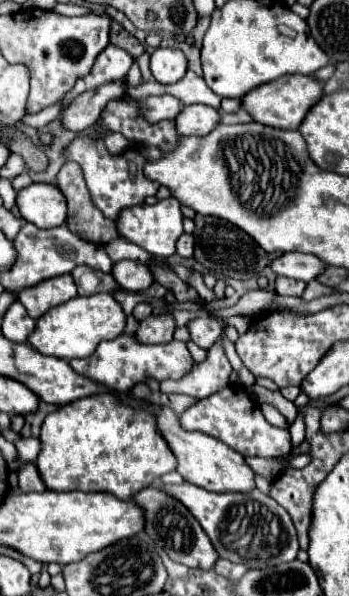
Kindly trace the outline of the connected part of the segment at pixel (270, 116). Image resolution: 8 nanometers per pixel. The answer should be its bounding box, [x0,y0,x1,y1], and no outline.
[242,75,324,129]

